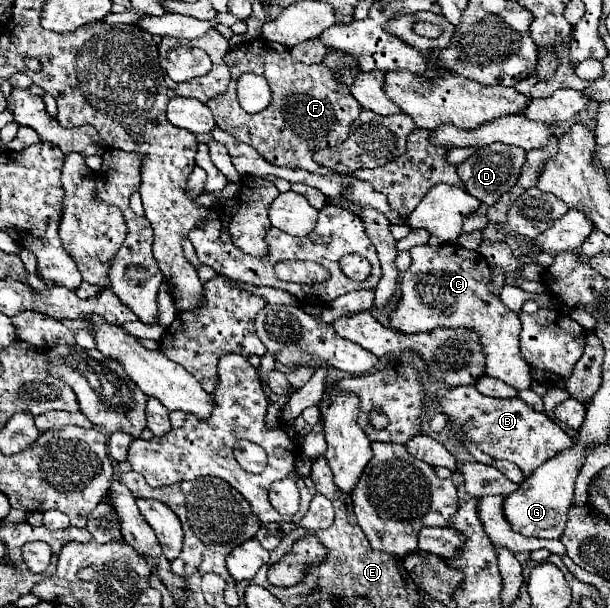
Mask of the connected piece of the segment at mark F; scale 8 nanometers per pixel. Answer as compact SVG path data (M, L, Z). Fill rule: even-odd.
M258 38L254 42L242 44L242 48L230 50L224 58L226 66L230 66L230 84L226 92L210 98L206 106L212 110L216 126L226 130L240 142L246 142L258 150L260 156L266 156L274 166L286 168L302 168L310 172L328 172L328 168L316 166L312 154L316 148L340 146L350 132L352 122L360 114L360 104L350 96L342 82L332 74L326 66L306 66L298 64L290 54L286 54L286 46L278 42L268 42ZM244 72L262 72L272 88L272 102L260 114L246 114L234 94L234 82Z

